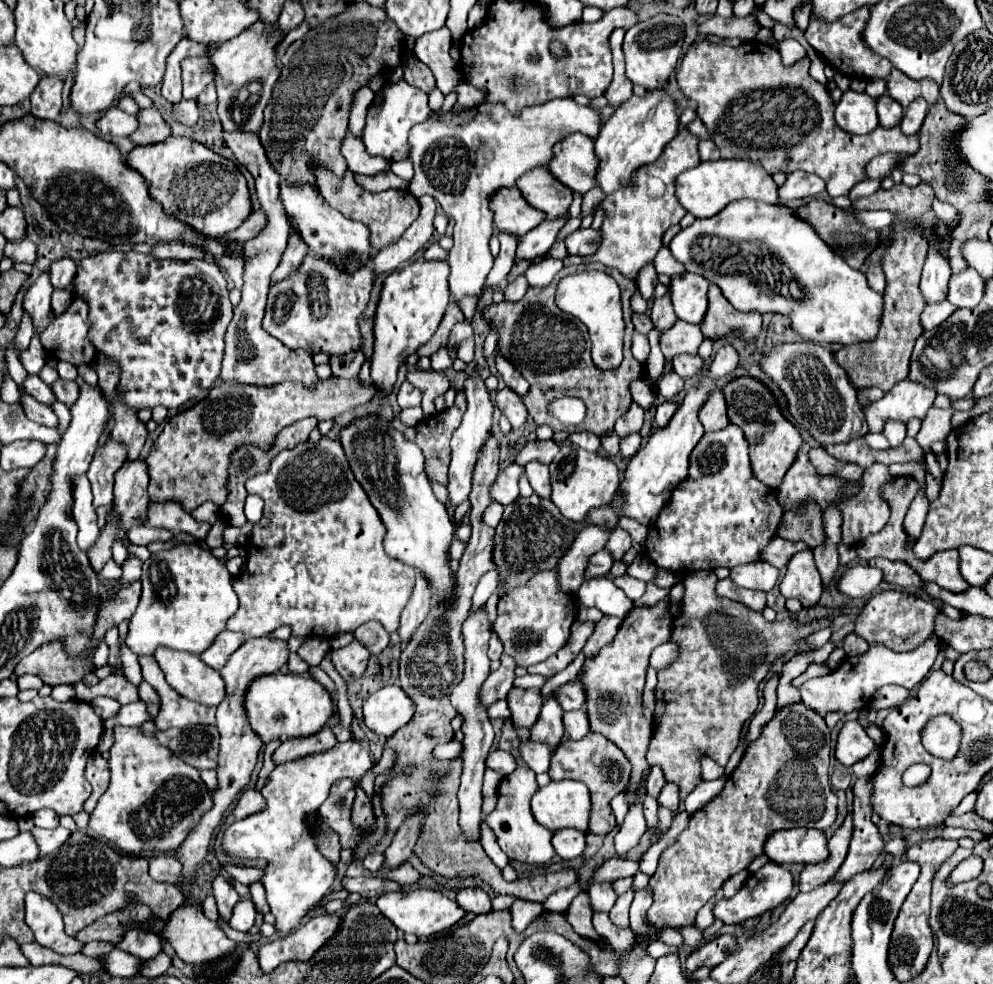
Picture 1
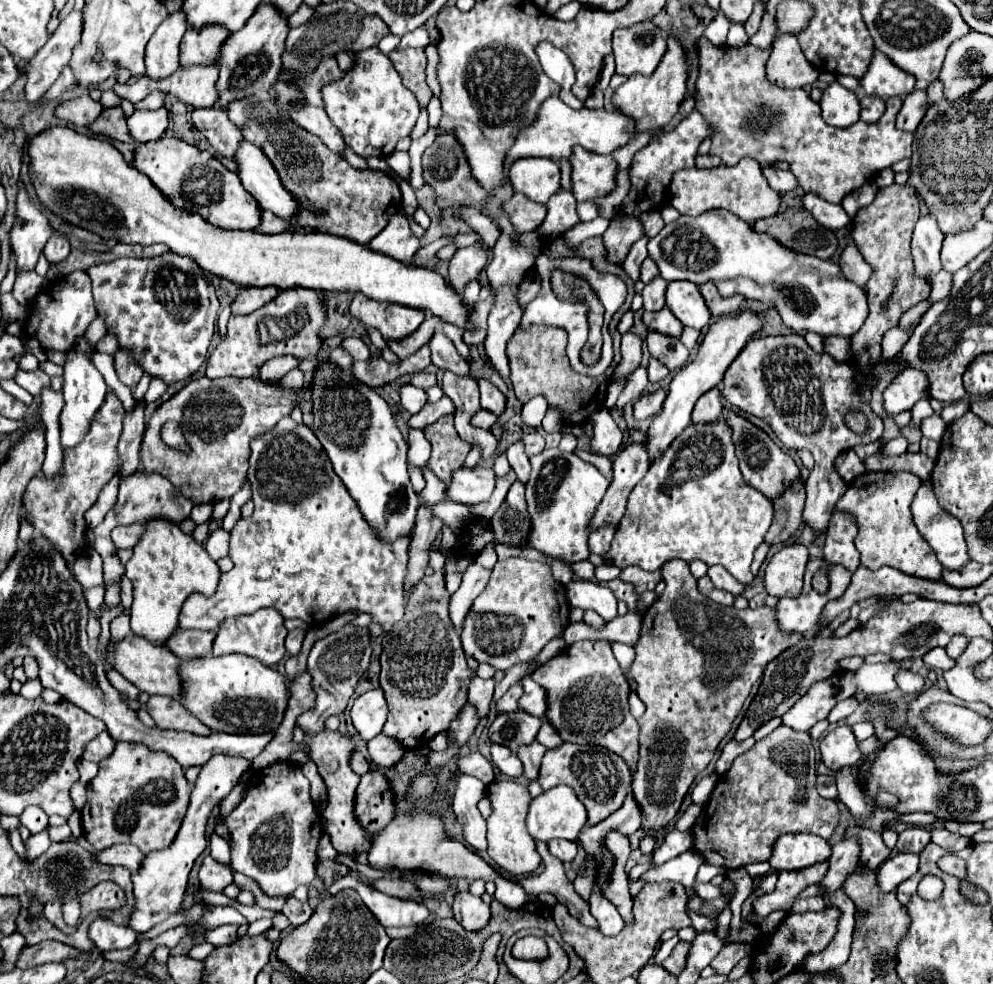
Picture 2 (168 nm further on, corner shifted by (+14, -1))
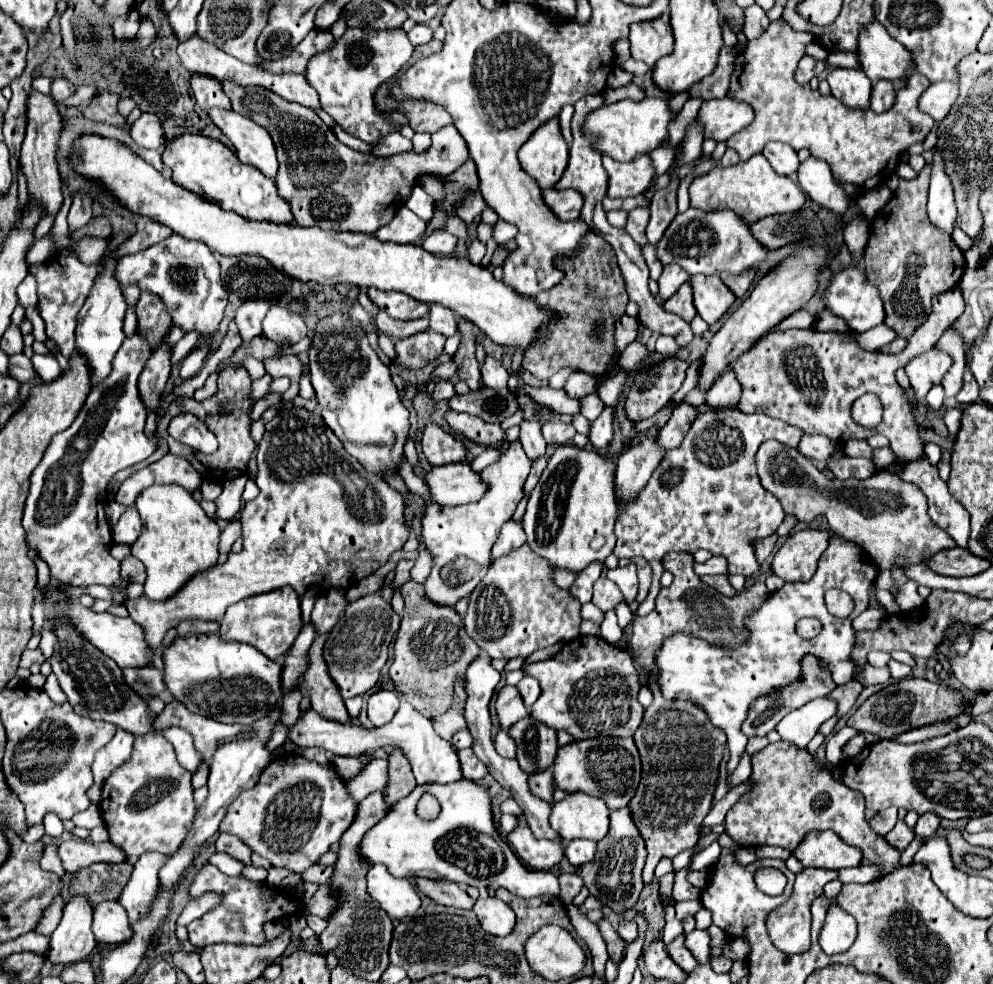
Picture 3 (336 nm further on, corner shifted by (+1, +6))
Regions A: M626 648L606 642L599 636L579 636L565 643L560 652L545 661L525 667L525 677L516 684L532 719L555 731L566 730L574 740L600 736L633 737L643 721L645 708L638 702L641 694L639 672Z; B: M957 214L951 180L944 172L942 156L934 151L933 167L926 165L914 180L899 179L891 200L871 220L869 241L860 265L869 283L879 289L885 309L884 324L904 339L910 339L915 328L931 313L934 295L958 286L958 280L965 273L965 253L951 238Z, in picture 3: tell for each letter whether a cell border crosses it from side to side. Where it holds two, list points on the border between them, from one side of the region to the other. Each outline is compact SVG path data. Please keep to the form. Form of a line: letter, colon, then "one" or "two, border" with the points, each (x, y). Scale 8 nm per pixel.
A: two, border (525, 675), (532, 675), (538, 681), (540, 687), (538, 697), (528, 711)
B: two, border (932, 168), (925, 204), (927, 216), (941, 232), (950, 237)

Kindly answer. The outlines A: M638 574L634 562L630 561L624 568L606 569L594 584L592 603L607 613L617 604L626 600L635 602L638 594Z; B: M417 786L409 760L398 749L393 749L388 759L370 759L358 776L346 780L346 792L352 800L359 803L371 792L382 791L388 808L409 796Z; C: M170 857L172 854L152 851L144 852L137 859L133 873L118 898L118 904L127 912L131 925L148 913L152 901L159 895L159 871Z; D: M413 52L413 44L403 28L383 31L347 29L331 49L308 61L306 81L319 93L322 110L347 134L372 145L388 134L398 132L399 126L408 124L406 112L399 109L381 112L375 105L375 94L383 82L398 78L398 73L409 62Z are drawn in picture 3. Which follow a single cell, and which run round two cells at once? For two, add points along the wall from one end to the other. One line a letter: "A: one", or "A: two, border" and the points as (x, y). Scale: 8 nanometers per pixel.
A: two, border (605, 574), (622, 593), (624, 599)
B: two, border (388, 759), (387, 780), (382, 790)
C: one
D: one

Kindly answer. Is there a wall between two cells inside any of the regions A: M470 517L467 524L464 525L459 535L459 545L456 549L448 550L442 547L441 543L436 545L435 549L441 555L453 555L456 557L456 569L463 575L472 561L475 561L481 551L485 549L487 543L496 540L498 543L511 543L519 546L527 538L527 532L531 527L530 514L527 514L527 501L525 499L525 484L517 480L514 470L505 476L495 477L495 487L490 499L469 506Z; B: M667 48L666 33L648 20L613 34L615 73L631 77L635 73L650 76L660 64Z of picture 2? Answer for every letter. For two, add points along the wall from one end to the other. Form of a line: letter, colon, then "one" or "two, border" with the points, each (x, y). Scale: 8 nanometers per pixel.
A: two, border (516, 479), (507, 490), (500, 508), (492, 517), (491, 525), (495, 539)
B: one

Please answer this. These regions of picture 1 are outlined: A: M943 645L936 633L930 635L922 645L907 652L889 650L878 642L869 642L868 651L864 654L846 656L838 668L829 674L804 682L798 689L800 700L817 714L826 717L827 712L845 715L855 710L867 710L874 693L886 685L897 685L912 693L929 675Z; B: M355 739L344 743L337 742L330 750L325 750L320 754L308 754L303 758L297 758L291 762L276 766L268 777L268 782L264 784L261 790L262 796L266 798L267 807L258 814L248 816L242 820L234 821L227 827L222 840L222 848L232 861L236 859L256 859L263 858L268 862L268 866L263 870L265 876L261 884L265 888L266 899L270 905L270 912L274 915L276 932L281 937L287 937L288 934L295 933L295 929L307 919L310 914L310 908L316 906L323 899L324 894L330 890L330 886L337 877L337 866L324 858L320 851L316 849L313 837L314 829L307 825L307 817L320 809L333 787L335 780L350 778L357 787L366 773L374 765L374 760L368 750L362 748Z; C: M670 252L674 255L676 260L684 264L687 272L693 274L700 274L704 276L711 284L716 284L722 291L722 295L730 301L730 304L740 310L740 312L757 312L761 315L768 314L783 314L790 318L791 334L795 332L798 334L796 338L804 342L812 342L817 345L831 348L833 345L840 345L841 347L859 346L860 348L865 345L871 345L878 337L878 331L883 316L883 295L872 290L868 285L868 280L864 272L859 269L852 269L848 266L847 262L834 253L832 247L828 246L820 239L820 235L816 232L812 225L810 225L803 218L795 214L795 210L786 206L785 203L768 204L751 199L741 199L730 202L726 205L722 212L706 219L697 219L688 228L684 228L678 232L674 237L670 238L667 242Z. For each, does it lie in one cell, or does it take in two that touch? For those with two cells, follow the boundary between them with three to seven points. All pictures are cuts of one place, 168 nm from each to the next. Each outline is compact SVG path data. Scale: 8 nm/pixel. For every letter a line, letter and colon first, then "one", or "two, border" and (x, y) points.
A: one
B: one
C: one

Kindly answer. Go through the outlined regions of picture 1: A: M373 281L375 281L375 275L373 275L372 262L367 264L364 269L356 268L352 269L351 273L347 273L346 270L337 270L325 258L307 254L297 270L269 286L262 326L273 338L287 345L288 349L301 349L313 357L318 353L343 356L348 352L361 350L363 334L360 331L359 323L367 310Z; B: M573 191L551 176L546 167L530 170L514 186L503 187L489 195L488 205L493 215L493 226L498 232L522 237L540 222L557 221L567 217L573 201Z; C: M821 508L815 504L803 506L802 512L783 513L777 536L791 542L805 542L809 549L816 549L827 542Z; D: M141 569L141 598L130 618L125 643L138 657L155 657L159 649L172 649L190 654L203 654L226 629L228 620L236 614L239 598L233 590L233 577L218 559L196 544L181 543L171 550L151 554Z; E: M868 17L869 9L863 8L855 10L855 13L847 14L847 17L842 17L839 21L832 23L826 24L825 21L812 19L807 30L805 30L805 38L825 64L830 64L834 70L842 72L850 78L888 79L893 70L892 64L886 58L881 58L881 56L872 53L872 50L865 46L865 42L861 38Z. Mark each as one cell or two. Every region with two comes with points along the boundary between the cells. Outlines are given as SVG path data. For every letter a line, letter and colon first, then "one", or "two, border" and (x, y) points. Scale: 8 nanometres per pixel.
A: one
B: two, border (515, 184), (523, 199), (532, 208), (538, 209), (543, 214), (544, 220)
C: one
D: one
E: one

